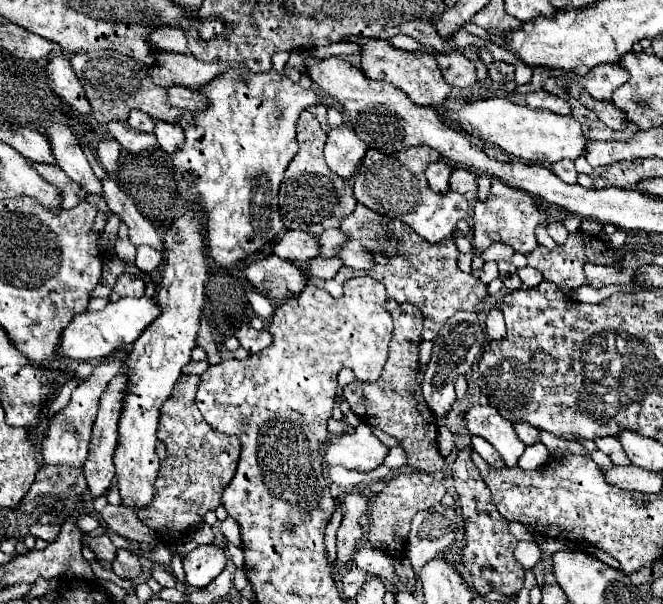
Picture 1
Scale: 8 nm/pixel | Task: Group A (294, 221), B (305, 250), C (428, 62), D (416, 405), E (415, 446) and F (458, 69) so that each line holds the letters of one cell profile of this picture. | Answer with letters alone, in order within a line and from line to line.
A
B
C
D E
F

